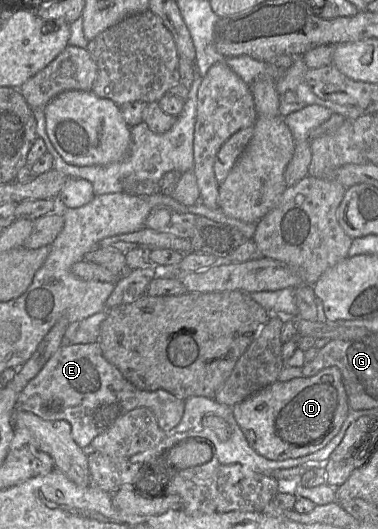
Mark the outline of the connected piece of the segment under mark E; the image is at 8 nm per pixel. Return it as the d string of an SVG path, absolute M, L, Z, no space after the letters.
M99 342L88 344L65 344L50 357L42 370L21 391L17 398L16 409L28 411L46 421L67 421L71 426L74 442L82 449L89 450L91 441L105 432L111 425L128 411L149 408L155 415L159 427L164 432L172 432L184 412L184 400L165 390L144 391L127 381L119 370L102 355Z

